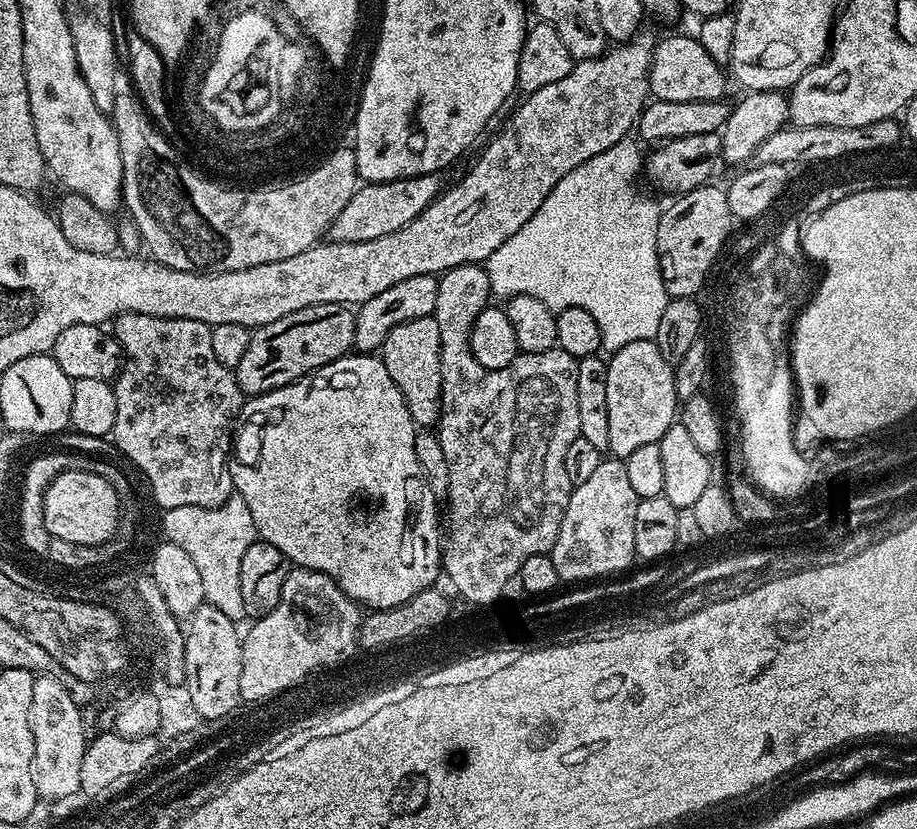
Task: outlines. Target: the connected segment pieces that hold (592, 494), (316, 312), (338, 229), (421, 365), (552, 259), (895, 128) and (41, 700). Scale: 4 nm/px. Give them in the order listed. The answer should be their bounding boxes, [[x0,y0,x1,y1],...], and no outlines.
[[550,459,640,582],[234,304,356,398],[327,172,442,242],[378,315,442,429],[486,140,670,354],[754,119,901,166],[30,676,86,802]]

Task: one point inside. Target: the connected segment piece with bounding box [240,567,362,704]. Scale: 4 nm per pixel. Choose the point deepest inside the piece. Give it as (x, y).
(314, 621)

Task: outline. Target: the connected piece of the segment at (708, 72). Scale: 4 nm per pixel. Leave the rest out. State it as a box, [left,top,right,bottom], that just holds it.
[648,35,729,102]

